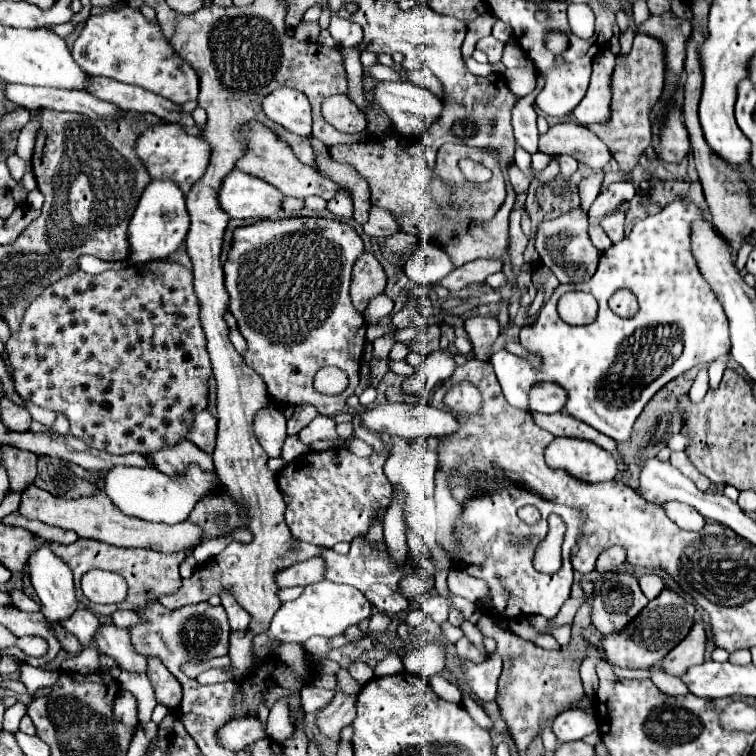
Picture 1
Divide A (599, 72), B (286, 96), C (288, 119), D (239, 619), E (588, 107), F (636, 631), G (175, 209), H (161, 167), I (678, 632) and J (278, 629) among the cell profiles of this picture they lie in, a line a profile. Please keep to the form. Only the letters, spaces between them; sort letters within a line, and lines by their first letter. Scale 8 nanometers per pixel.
A E
B C
D
F I
G
H
J

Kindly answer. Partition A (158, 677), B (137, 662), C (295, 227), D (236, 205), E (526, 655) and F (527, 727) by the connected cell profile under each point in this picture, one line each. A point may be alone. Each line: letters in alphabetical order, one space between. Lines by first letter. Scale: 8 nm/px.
A
B
C
D
E F

